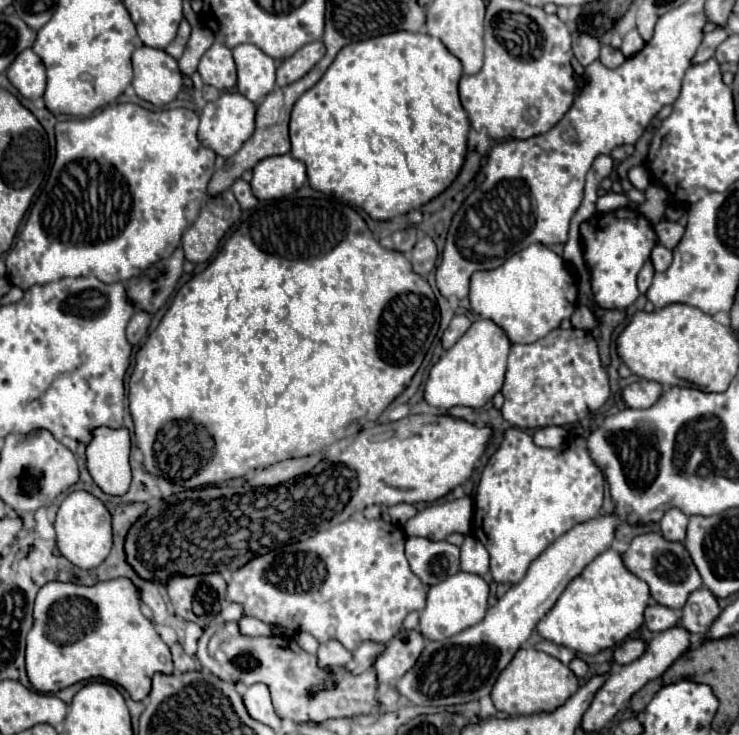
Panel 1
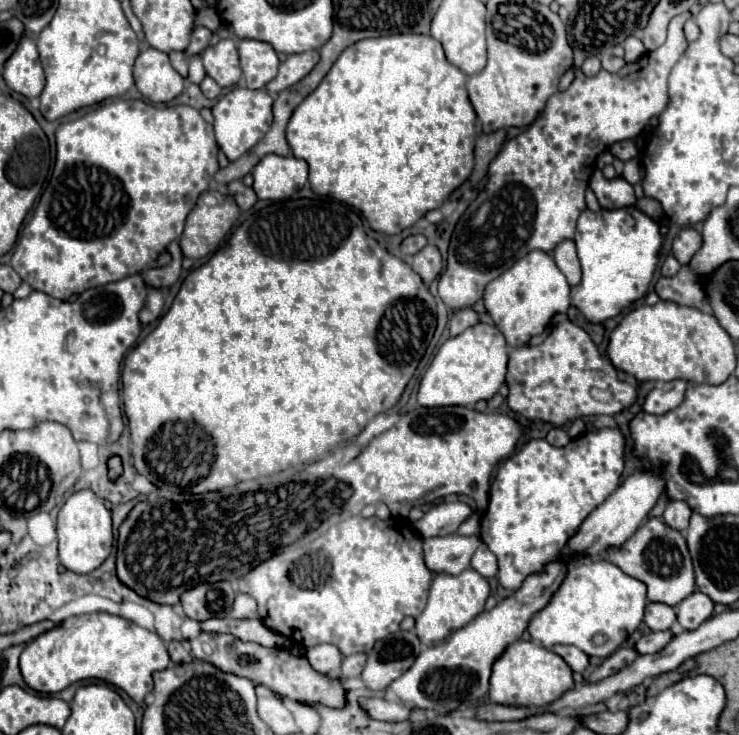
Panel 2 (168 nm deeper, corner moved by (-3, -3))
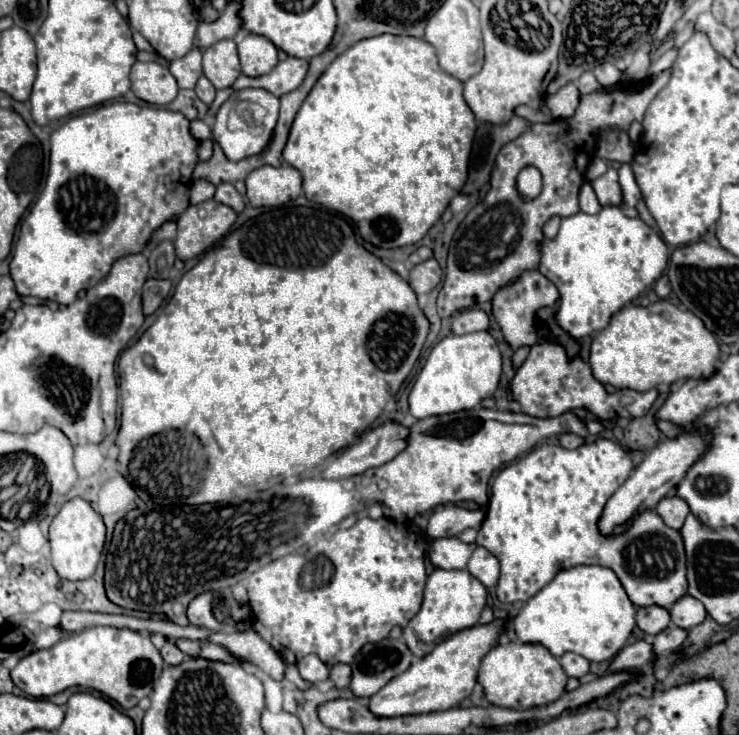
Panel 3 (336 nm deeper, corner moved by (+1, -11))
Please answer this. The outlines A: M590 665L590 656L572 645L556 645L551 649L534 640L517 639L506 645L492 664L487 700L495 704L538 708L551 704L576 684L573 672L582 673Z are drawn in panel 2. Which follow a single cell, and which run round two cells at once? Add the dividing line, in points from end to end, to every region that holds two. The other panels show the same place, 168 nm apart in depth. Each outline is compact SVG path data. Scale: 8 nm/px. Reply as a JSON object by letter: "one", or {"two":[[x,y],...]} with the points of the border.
{"A":{"two":[[549,649],[554,651],[573,671]]}}

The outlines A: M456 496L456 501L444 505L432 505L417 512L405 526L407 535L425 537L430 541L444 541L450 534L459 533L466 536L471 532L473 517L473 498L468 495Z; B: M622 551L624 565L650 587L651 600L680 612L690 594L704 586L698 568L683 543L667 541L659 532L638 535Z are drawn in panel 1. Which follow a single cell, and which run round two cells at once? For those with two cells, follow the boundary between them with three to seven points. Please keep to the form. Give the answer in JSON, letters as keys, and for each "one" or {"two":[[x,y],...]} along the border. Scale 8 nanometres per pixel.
{"A":"one","B":"one"}

